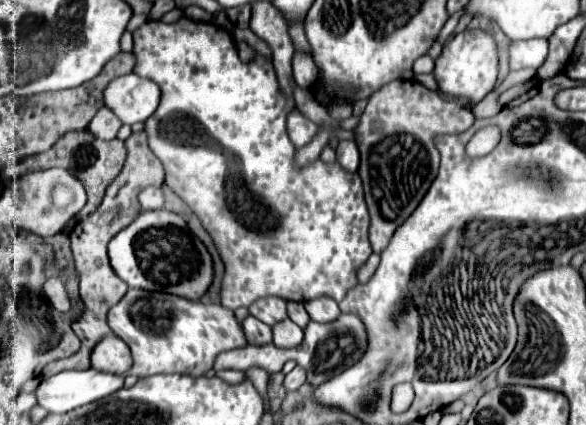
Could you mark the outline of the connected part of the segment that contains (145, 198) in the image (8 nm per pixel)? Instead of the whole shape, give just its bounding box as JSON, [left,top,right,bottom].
[139,186,163,210]

